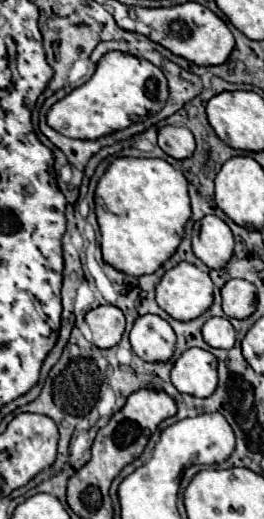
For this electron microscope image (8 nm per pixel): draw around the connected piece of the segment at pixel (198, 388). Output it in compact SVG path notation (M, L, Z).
M188 348L174 362L172 384L182 394L192 394L198 398L210 396L218 384L216 356L202 348Z

